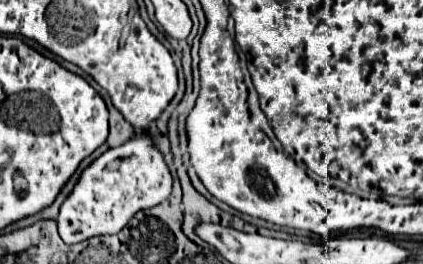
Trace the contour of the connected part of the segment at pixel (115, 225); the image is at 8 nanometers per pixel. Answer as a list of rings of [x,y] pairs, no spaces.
[[[140,134],[120,148],[106,150],[82,170],[56,218],[60,238],[66,244],[76,244],[92,236],[116,234],[138,210],[160,204],[170,194],[170,188],[172,176],[162,160],[162,154],[154,148],[148,136]]]

